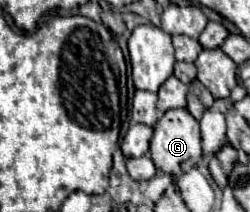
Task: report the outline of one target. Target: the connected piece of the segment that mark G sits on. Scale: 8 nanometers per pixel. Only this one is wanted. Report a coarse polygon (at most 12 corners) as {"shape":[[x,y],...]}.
{"shape":[[167,110],[155,124],[151,158],[165,174],[201,160],[199,122]]}

